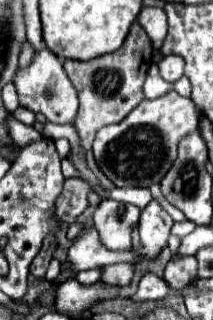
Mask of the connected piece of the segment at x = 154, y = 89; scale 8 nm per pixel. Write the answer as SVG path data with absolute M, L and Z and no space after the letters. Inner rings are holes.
M152 63L150 71L148 71L148 77L146 77L146 83L144 83L144 95L146 99L156 99L156 97L162 97L164 93L168 93L172 89L172 85L164 79L160 79L160 71L158 71L158 65Z

